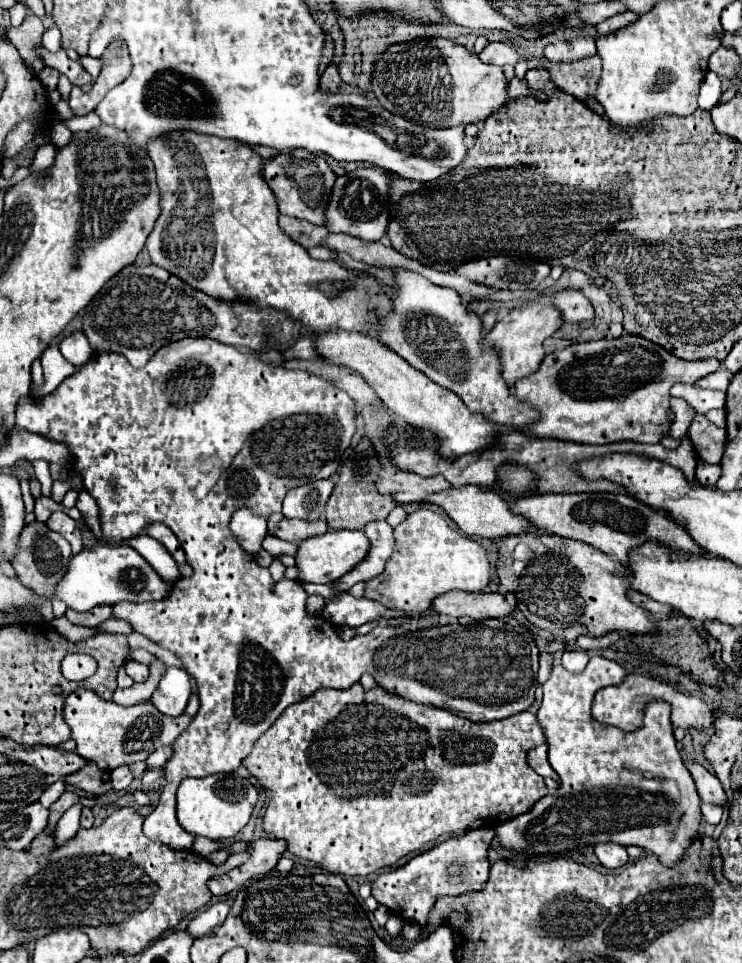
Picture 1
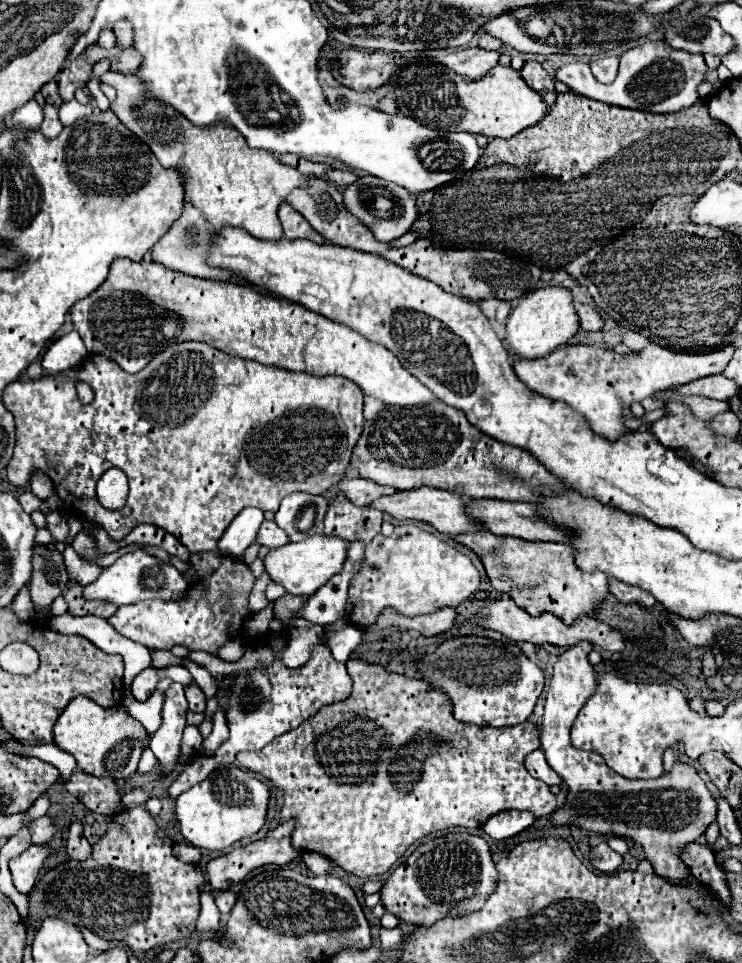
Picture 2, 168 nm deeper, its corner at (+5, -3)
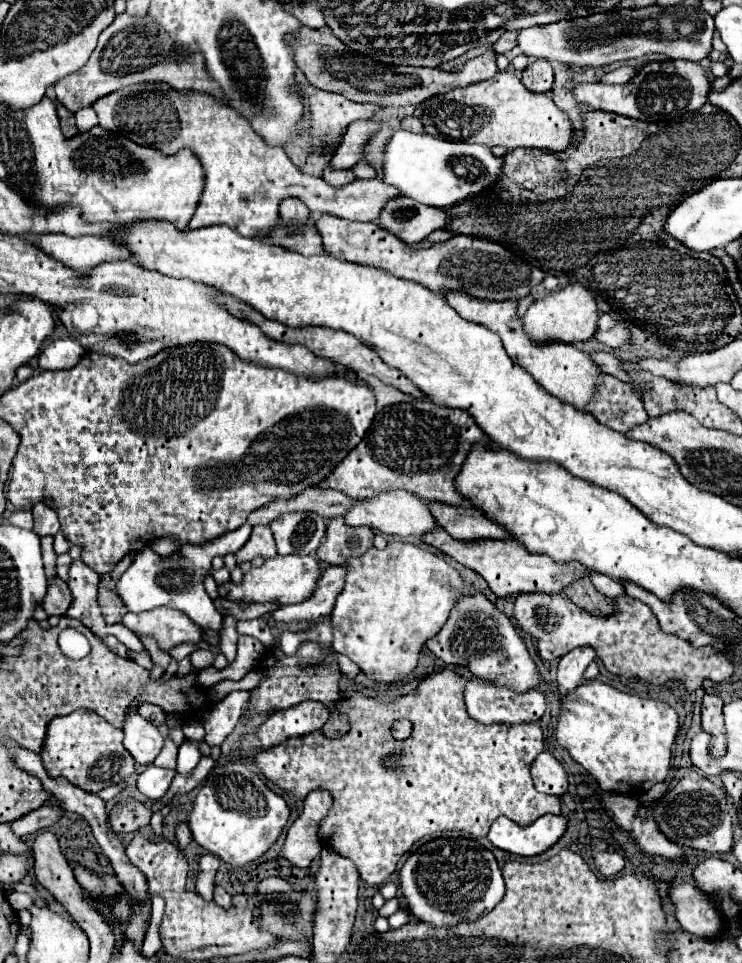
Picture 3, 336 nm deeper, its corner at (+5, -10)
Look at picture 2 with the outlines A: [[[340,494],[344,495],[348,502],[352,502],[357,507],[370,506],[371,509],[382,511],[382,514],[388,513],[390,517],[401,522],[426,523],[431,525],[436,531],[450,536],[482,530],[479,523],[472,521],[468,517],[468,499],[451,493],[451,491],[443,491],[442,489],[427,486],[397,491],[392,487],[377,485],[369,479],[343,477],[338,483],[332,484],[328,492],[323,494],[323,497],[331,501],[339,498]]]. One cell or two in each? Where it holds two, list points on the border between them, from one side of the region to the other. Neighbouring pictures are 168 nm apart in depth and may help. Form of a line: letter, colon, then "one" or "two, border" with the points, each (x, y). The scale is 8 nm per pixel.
A: two, border (397, 491), (376, 498), (368, 505)

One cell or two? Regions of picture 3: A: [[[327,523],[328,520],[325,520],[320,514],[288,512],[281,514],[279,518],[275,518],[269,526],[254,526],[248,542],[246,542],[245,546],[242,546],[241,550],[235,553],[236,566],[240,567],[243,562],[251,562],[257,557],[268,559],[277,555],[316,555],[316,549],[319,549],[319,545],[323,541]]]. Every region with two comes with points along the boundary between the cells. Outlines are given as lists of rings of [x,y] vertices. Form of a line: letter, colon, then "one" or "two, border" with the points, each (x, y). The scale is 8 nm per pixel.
A: two, border (270, 525), (269, 528), (275, 539), (277, 554)

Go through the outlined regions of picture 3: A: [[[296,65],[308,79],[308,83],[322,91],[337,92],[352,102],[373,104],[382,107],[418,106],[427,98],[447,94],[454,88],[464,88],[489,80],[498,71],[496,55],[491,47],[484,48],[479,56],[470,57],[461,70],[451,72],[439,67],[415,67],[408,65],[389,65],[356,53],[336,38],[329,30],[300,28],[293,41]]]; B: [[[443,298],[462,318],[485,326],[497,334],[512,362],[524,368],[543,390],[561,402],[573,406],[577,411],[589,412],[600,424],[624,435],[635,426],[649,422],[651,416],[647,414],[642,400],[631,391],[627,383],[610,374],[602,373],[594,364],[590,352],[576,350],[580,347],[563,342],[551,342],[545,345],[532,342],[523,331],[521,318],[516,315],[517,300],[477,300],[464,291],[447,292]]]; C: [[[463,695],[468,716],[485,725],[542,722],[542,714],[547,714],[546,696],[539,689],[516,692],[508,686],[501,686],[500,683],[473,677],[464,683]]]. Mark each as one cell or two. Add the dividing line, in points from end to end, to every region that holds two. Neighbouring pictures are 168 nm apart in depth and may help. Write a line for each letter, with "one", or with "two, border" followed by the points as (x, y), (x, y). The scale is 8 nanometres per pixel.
A: one
B: two, border (601, 372), (595, 393), (586, 406), (588, 411)
C: one

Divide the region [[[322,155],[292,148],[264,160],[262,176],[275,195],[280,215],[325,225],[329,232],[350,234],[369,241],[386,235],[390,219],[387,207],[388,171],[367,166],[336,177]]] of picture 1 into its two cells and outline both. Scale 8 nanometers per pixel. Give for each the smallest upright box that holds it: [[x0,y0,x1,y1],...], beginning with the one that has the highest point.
[[262,148,336,225],[324,167,390,241]]

